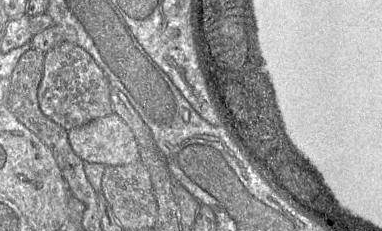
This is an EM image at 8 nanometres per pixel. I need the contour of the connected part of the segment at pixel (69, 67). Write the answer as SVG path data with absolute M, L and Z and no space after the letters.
M63 40L45 53L43 77L38 88L39 105L48 118L66 130L111 115L110 92L104 72L83 48Z

